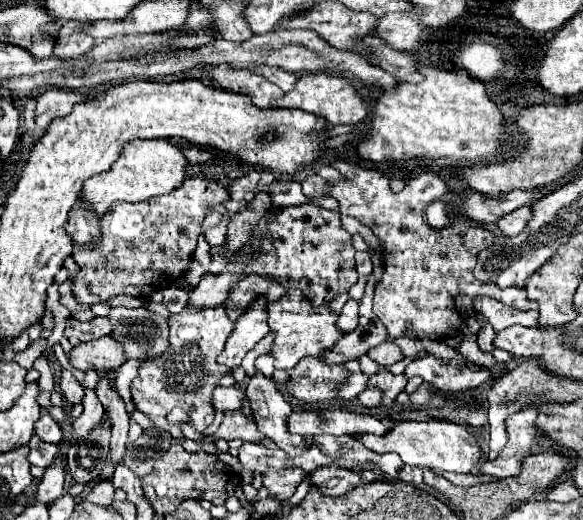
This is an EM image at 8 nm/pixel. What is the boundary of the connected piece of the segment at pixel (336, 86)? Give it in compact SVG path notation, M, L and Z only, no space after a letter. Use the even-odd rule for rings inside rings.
M326 72L320 74L302 74L294 88L286 92L282 98L274 100L270 108L298 108L304 112L310 112L314 116L322 116L330 126L336 124L358 124L366 116L366 102L362 102L360 94L354 90L354 86L346 78L330 76Z

